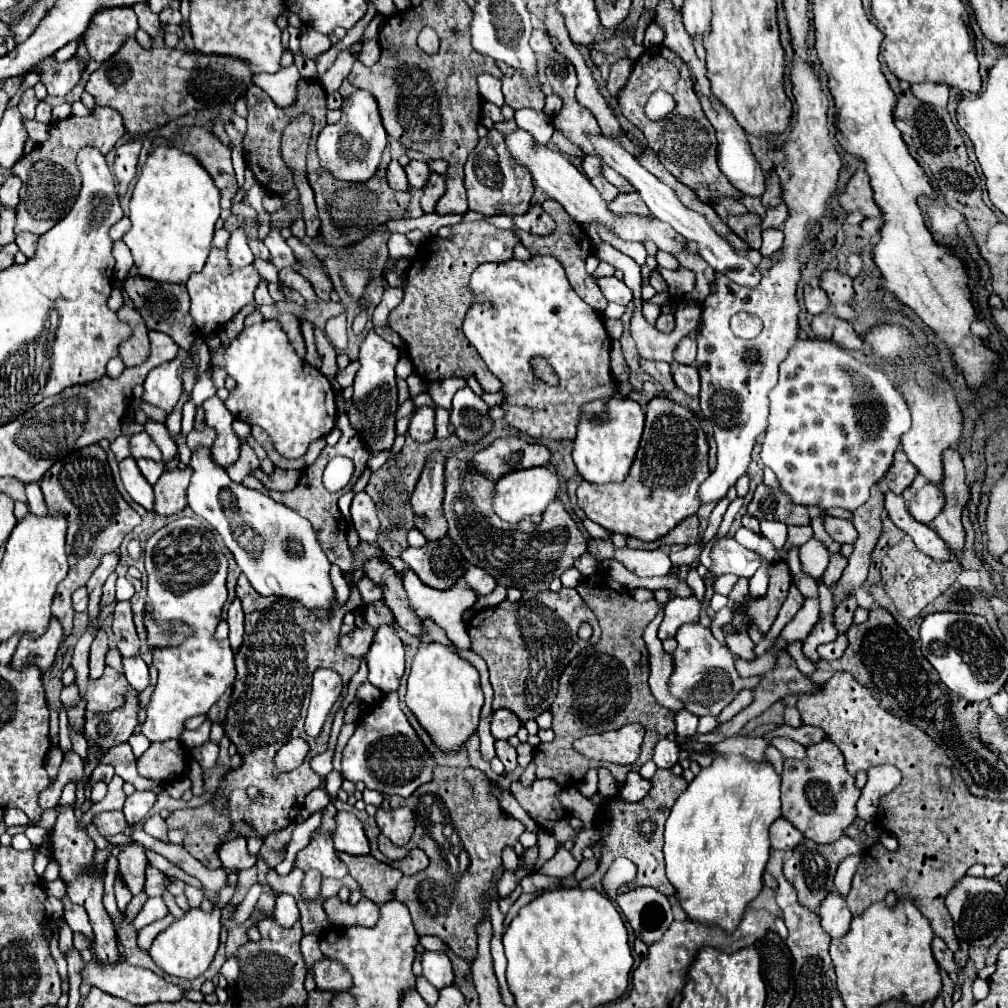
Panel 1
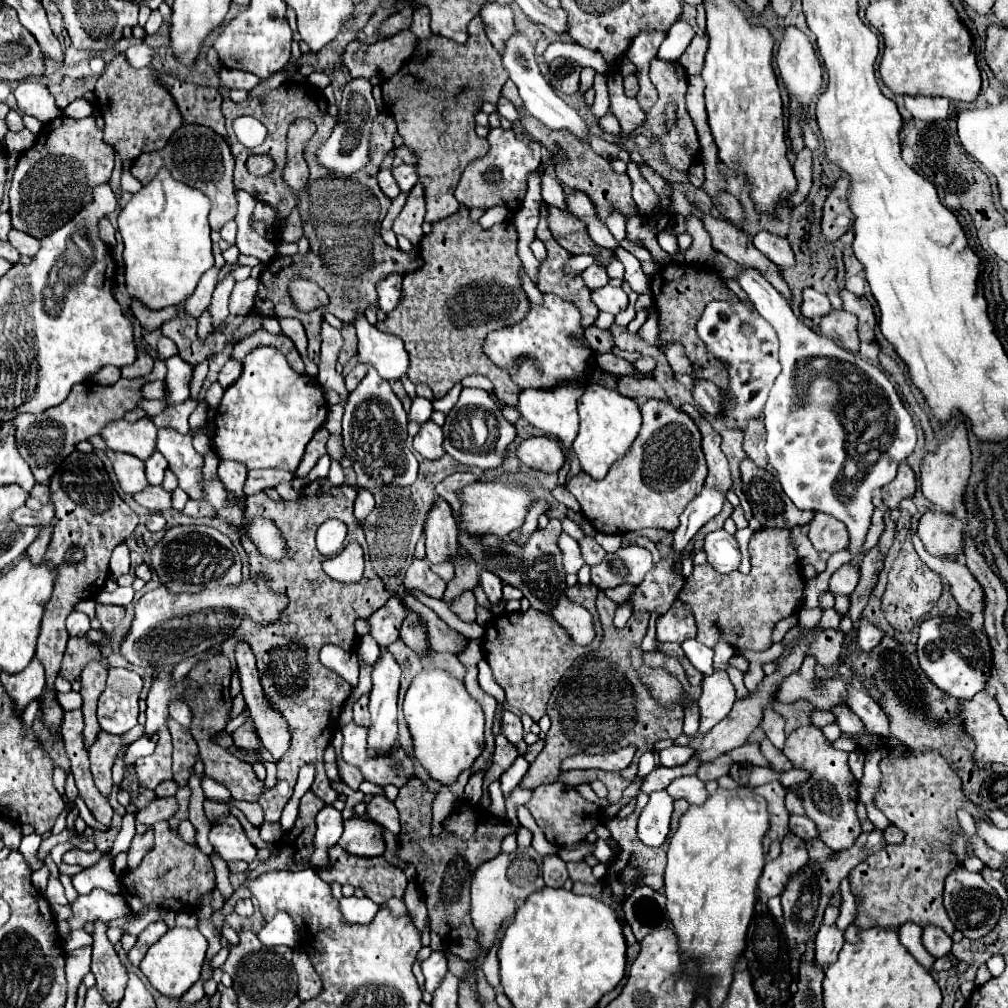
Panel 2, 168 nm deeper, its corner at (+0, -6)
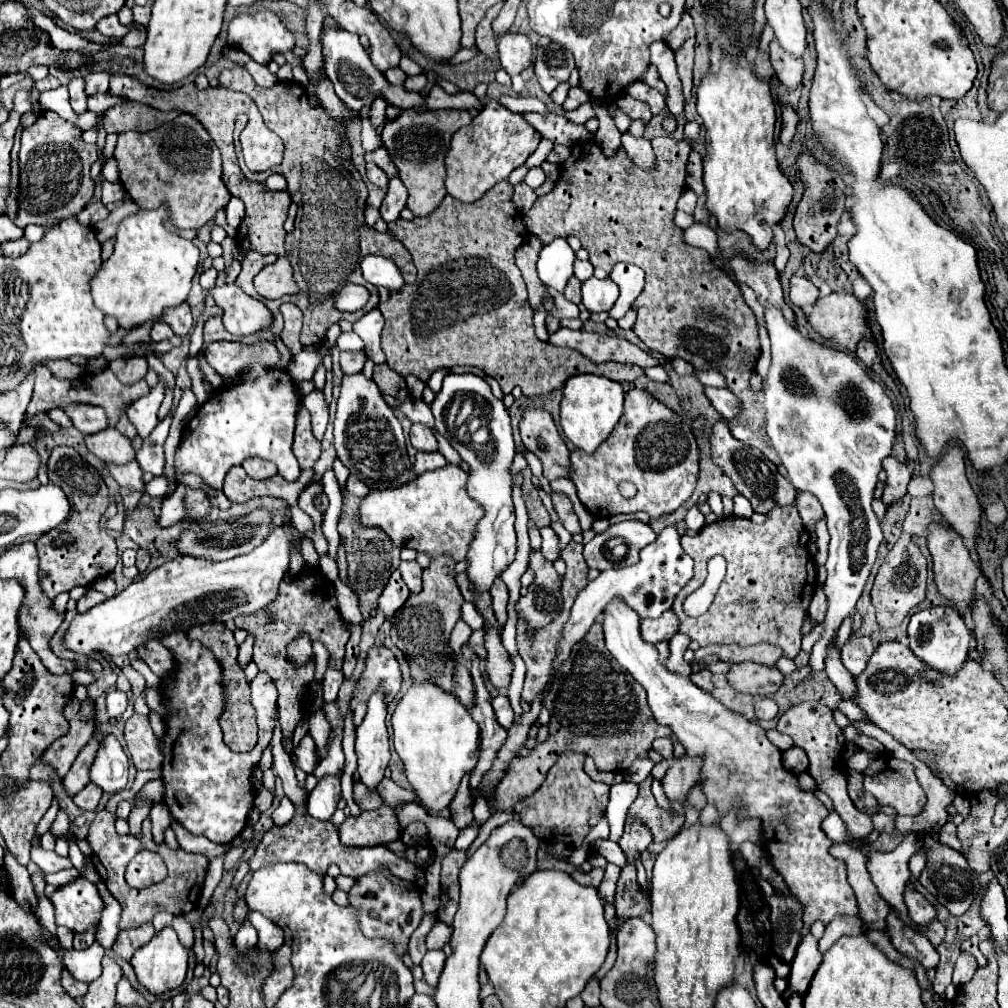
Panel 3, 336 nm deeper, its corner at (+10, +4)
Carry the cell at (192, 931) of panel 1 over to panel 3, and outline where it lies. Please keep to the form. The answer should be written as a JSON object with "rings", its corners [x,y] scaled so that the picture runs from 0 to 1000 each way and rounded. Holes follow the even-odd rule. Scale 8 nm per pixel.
{"rings":[[[165,920],[161,926],[153,928],[143,939],[139,939],[133,949],[129,951],[129,957],[133,959],[135,971],[139,977],[147,981],[151,987],[163,987],[181,981],[185,963],[187,963],[187,943],[181,939],[175,924],[171,920]]]}

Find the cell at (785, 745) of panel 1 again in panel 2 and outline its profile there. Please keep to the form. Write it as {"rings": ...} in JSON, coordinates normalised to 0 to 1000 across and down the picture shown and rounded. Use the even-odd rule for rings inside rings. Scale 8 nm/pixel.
{"rings":[[[760,701],[760,705],[758,705],[758,713],[756,713],[756,721],[758,721],[762,733],[766,735],[766,739],[768,739],[770,743],[776,745],[778,739],[780,739],[778,713],[776,713],[772,707],[768,707],[764,701]]]}

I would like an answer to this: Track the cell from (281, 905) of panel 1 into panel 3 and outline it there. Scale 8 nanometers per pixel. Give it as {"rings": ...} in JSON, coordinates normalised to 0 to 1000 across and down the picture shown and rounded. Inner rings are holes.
{"rings":[[[248,916],[240,918],[238,924],[232,930],[232,938],[234,938],[234,941],[236,941],[238,947],[246,945],[254,938],[254,934],[256,934],[256,926],[254,926],[254,922]]]}

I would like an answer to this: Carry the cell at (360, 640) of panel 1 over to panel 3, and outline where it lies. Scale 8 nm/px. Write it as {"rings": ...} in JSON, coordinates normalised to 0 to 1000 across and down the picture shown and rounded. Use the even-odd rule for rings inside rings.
{"rings":[[[391,566],[389,572],[387,572],[387,576],[385,576],[385,580],[381,582],[381,586],[377,590],[375,602],[381,606],[383,612],[389,612],[389,608],[393,604],[397,604],[397,600],[401,600],[401,596],[405,594],[405,590],[407,590],[407,584],[399,576],[397,566]]]}

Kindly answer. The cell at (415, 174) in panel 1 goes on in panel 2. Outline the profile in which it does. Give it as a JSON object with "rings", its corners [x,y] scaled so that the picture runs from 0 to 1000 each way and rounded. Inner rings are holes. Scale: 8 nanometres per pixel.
{"rings":[[[399,162],[397,166],[389,168],[389,174],[401,191],[407,191],[409,186],[415,182],[415,172],[413,172],[413,166],[409,166],[409,164]]]}

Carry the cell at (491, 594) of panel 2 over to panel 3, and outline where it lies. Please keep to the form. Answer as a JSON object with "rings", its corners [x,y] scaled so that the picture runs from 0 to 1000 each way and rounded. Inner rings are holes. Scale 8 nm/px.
{"rings":[[[496,572],[488,580],[488,594],[490,594],[492,612],[494,612],[496,620],[500,620],[502,618],[502,600],[504,600],[504,582],[500,580],[500,576]]]}

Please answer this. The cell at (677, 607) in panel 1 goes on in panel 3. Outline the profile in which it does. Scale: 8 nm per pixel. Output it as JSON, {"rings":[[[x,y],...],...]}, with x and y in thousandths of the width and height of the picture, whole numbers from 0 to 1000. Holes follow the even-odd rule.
{"rings":[[[667,604],[659,606],[653,614],[637,614],[635,616],[635,630],[641,638],[655,638],[665,636],[673,628],[673,612]]]}

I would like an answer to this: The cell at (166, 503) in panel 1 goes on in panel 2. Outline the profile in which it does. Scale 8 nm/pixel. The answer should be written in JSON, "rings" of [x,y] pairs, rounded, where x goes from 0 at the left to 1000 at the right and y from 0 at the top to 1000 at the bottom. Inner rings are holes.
{"rings":[[[147,481],[143,487],[139,487],[137,491],[133,491],[135,499],[139,499],[141,503],[149,505],[151,509],[155,507],[165,507],[171,503],[171,489],[167,489],[163,483],[153,483]]]}

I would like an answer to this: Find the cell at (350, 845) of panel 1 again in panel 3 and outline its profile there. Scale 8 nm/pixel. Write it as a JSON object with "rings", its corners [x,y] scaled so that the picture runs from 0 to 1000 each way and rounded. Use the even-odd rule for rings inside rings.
{"rings":[[[377,801],[371,805],[359,805],[355,813],[345,811],[337,820],[337,834],[347,840],[371,840],[385,838],[397,832],[397,816],[389,801]]]}

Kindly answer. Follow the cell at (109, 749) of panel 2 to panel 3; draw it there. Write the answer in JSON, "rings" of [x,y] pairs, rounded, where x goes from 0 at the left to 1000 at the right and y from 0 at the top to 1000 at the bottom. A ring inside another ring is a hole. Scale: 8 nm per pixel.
{"rings":[[[89,733],[87,739],[75,751],[71,763],[65,767],[65,771],[63,771],[63,783],[65,783],[67,791],[73,791],[79,783],[83,783],[89,777],[87,775],[87,759],[91,757],[91,751],[95,749],[97,741],[99,741],[99,737],[95,733]]]}

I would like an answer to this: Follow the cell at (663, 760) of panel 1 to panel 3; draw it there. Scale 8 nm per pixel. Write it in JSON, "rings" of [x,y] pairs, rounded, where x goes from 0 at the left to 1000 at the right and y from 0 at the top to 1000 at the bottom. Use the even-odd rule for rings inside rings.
{"rings":[[[663,731],[651,733],[651,735],[647,737],[647,741],[649,741],[649,745],[657,747],[659,753],[665,753],[665,751],[667,751],[667,733],[663,733]]]}

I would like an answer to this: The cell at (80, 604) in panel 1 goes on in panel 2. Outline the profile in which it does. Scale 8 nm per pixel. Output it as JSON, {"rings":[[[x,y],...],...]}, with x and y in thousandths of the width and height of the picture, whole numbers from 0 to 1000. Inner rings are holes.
{"rings":[[[71,606],[65,614],[65,622],[69,630],[85,630],[91,622],[89,622],[89,614],[85,608],[79,606]]]}

